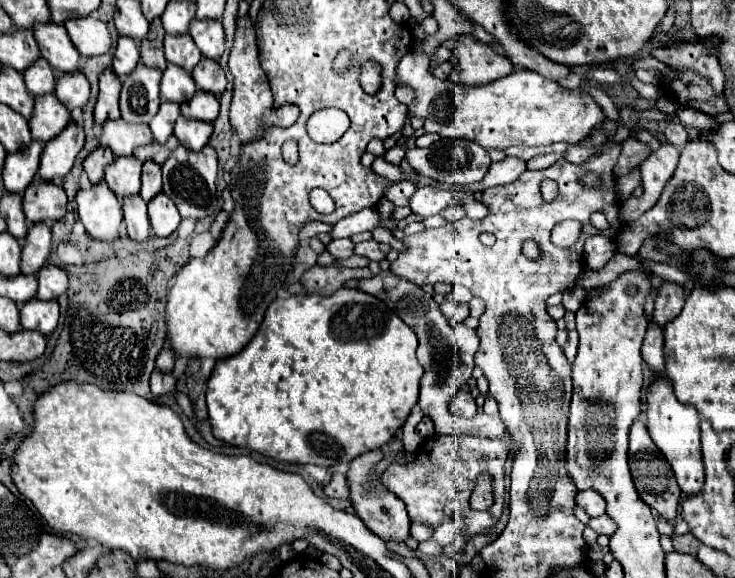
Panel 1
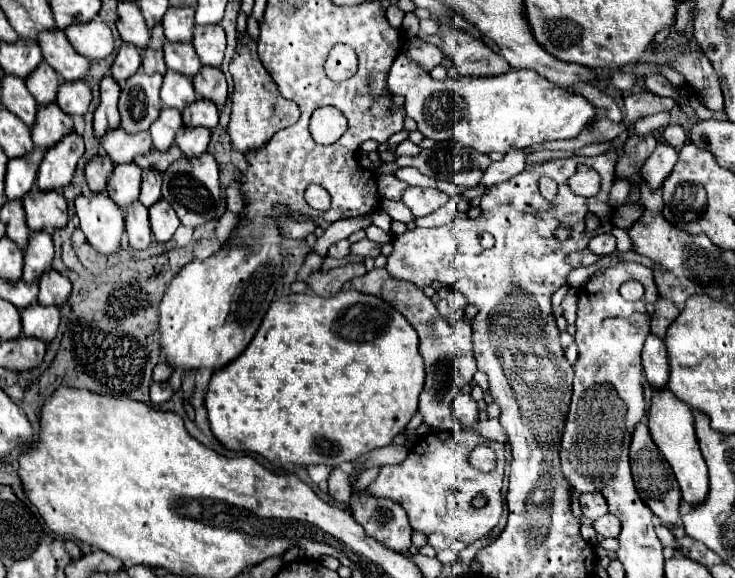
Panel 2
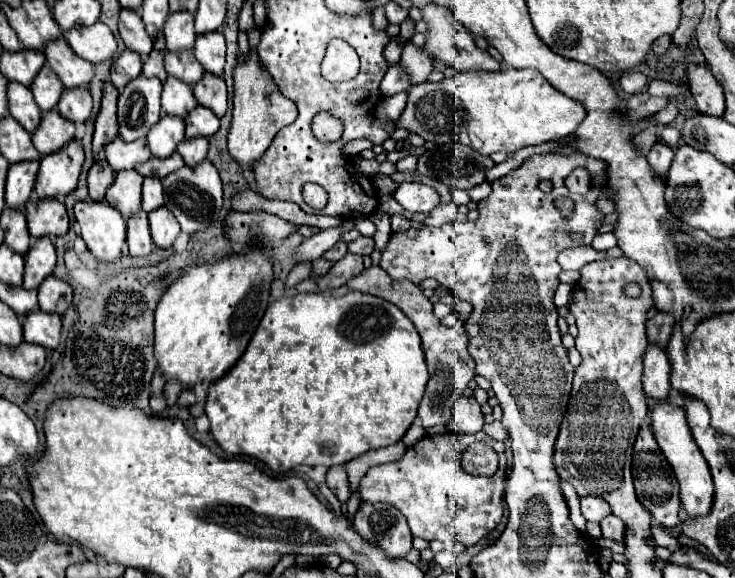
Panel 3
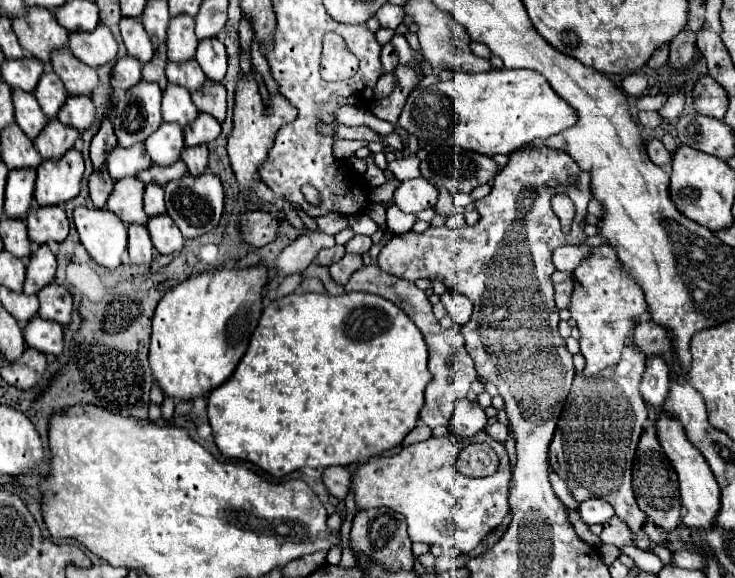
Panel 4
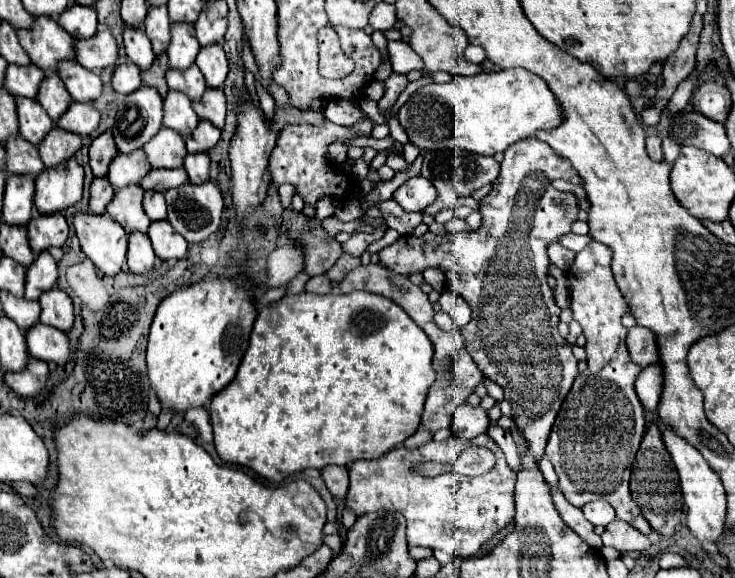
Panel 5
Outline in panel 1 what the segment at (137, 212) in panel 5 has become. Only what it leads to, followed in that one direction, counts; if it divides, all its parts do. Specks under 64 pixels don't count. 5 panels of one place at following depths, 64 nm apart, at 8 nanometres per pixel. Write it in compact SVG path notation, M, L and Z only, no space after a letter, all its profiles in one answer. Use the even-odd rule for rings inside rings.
M134 156L114 160L106 168L106 184L118 198L130 198L140 192L140 172L142 164Z

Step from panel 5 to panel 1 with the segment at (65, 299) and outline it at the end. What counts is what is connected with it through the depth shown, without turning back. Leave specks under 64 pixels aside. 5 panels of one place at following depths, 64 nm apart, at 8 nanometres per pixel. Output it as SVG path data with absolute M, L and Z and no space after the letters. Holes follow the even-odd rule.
M44 266L44 270L38 272L38 300L58 300L68 290L68 274L62 268L56 266Z

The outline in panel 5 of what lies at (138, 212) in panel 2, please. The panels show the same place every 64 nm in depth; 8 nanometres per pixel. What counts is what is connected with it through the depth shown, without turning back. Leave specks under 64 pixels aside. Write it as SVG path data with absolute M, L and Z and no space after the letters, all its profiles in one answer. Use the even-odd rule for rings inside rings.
M130 234L128 236L128 268L130 268L130 272L146 276L152 272L154 260L156 260L156 254L152 250L148 236Z

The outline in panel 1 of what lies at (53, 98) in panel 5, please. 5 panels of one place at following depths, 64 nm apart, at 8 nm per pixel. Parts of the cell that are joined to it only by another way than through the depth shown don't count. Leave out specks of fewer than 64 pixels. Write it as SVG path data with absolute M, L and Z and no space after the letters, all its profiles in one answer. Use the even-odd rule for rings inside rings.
M44 58L36 60L36 66L32 66L22 76L24 76L26 88L28 88L28 92L32 96L46 96L46 94L54 92L56 74L54 74L54 70L50 68L50 64Z

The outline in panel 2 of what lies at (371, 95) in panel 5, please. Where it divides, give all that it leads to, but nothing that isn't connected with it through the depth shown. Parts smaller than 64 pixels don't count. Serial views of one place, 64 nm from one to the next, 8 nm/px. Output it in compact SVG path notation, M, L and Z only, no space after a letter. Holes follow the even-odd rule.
M400 54L390 68L387 89L406 98L406 116L416 122L424 138L460 140L482 154L506 154L548 140L570 138L596 116L596 106L584 96L554 86L534 70L508 70L500 76L458 76L438 82Z

